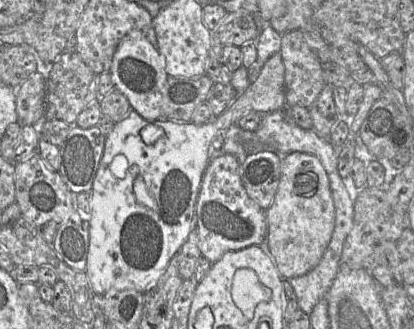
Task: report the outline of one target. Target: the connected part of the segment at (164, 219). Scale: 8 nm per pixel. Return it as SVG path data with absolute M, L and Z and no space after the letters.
M275 53L242 95L237 96L221 115L202 125L169 119L147 121L135 110L115 123L105 138L103 155L91 189L89 250L85 272L95 294L104 295L110 289L144 293L157 282L195 228L196 201L203 174L210 162L208 149L213 138L248 113L266 115L281 110L286 104L284 73L282 57L280 53Z

